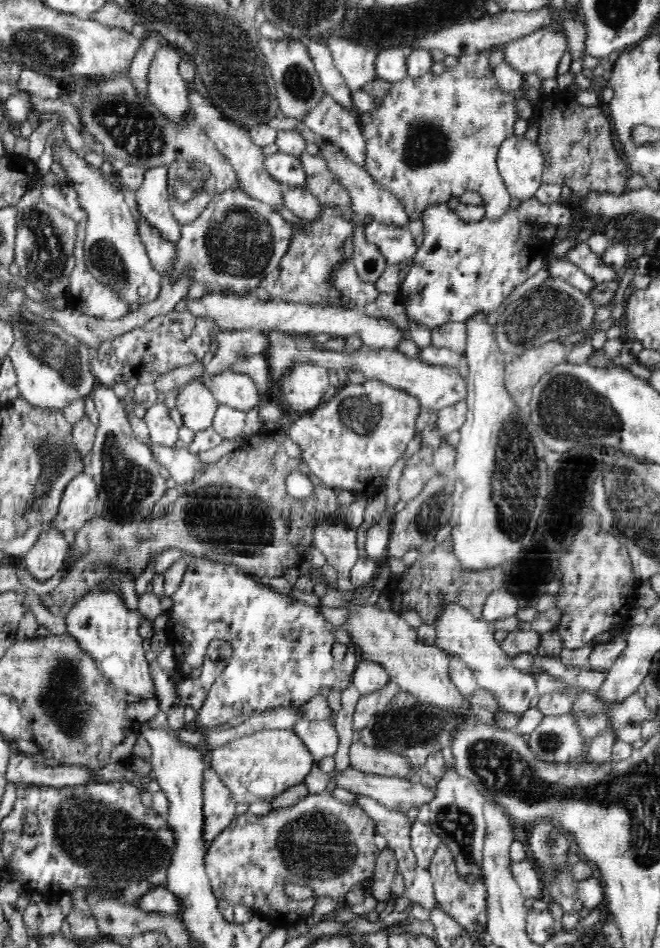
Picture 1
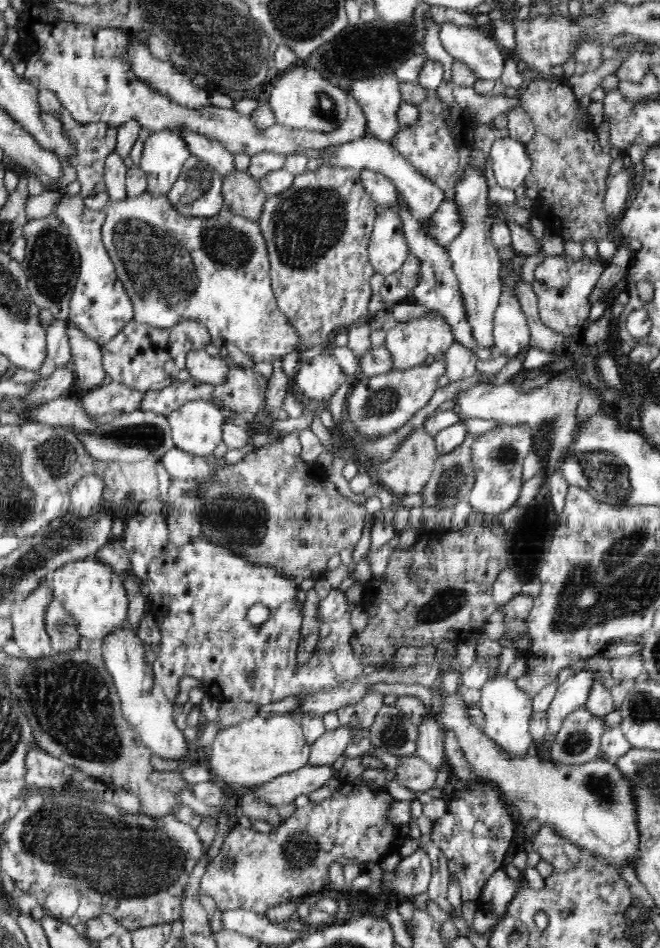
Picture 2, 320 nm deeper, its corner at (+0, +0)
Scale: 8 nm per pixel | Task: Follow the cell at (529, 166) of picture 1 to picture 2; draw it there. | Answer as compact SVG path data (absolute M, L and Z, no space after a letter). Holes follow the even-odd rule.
M516 138L496 139L489 153L496 182L513 190L525 182L531 169L531 158L526 147Z

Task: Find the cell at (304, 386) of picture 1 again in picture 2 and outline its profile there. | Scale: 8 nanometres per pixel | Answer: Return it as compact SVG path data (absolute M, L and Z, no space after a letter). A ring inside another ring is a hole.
M331 353L314 358L310 364L299 366L293 379L299 388L298 395L305 394L309 400L319 402L329 400L344 382L351 382Z

